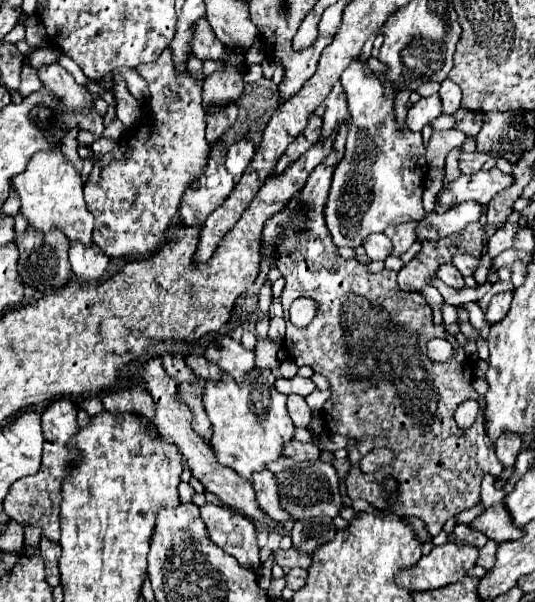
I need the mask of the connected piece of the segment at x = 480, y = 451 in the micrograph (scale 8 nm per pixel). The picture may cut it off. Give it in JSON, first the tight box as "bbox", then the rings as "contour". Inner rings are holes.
{"bbox":[275,80,503,536],"contour":[[[337,80],[331,94],[325,98],[325,114],[323,114],[323,134],[331,134],[335,126],[339,126],[333,150],[327,160],[323,160],[307,178],[305,186],[301,192],[293,198],[305,212],[307,226],[303,234],[299,236],[299,242],[293,252],[277,252],[275,266],[283,272],[283,278],[287,280],[285,290],[281,294],[281,304],[283,304],[283,318],[287,324],[285,330],[285,352],[287,356],[295,360],[297,366],[311,366],[319,374],[323,374],[329,380],[331,396],[323,406],[323,418],[325,424],[331,432],[343,434],[347,438],[353,438],[357,444],[347,446],[349,460],[351,460],[351,472],[345,480],[347,484],[347,494],[349,498],[363,498],[367,502],[373,502],[377,506],[383,506],[385,494],[379,488],[379,482],[385,476],[393,476],[399,486],[397,486],[397,502],[395,502],[395,512],[405,514],[405,516],[415,516],[425,522],[425,528],[431,536],[437,536],[447,522],[447,518],[457,516],[459,512],[475,506],[481,496],[481,476],[485,472],[491,472],[495,478],[501,476],[503,464],[495,456],[493,444],[487,438],[483,430],[483,420],[477,422],[481,426],[479,430],[461,430],[453,418],[455,408],[465,402],[465,400],[477,400],[483,404],[483,396],[479,396],[473,386],[473,366],[469,358],[465,356],[463,348],[457,344],[453,336],[447,336],[447,340],[453,346],[453,356],[447,362],[435,362],[427,358],[427,348],[425,344],[439,336],[441,326],[433,324],[433,310],[425,302],[425,298],[419,292],[403,292],[397,286],[397,272],[393,270],[383,270],[379,274],[371,274],[367,266],[359,260],[345,260],[337,254],[337,248],[331,240],[331,234],[327,232],[327,226],[323,222],[323,206],[329,194],[331,186],[331,170],[343,158],[345,150],[345,136],[347,136],[347,98],[341,82]],[[297,298],[313,298],[319,308],[313,318],[313,322],[305,328],[297,328],[289,322],[289,306]],[[375,446],[383,446],[393,450],[395,454],[395,466],[381,468],[379,474],[363,474],[359,470],[359,460],[373,450]]]}

